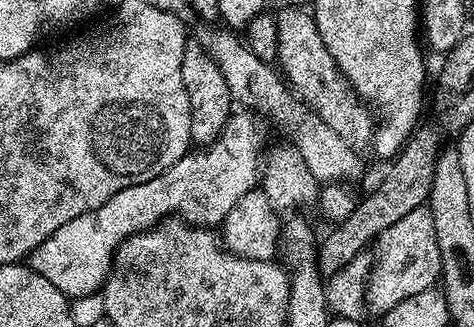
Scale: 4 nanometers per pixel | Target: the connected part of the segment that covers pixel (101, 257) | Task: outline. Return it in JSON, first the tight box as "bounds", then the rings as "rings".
{"bounds":[31,108,268,300],"rings":[[[246,108],[236,109],[216,142],[192,149],[168,170],[153,176],[153,180],[121,188],[121,192],[109,196],[101,208],[76,216],[69,224],[61,224],[53,236],[31,251],[31,269],[45,276],[45,280],[69,300],[87,298],[94,290],[95,293],[102,291],[117,248],[129,236],[176,216],[192,226],[218,227],[241,198],[260,185],[268,145],[263,125],[265,122],[260,115]]]}

